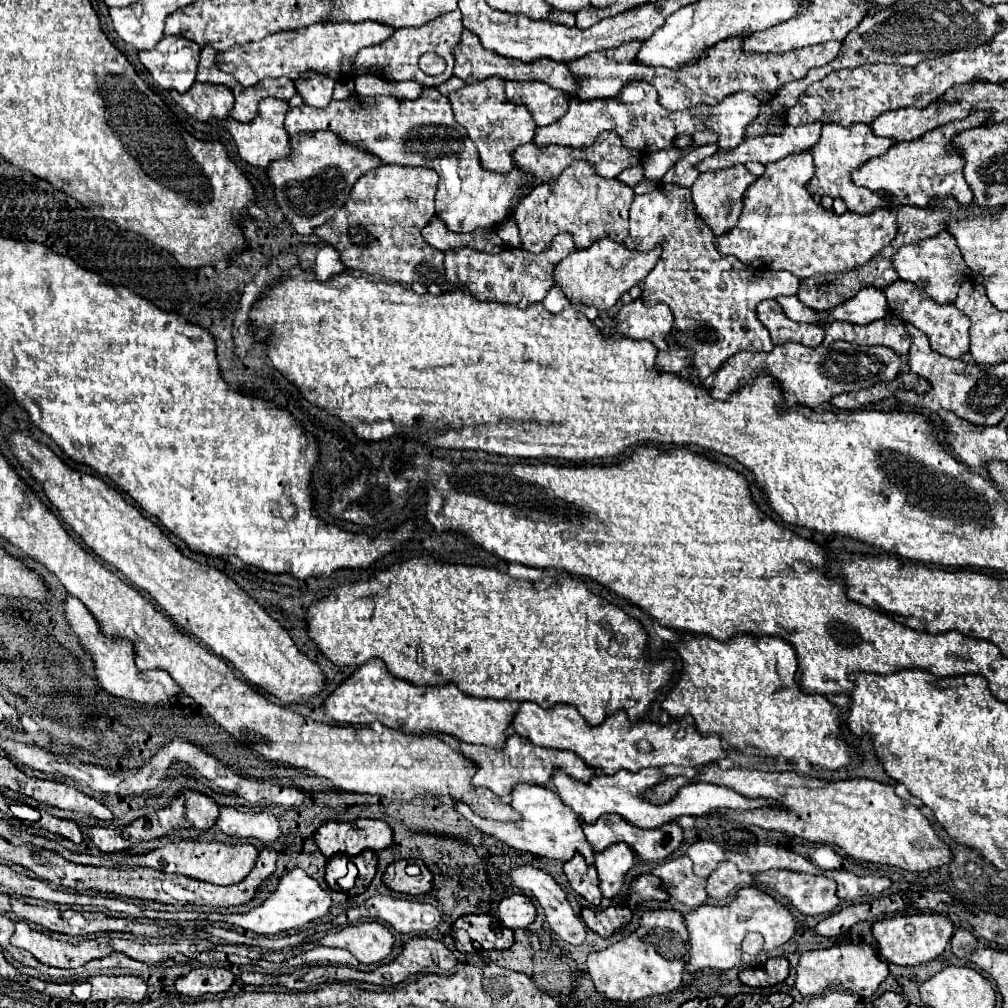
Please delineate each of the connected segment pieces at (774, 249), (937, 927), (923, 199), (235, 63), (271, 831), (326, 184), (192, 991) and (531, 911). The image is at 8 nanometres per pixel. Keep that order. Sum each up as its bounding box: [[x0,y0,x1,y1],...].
[[717,152,897,280],[873,914,953,966],[851,112,989,208],[215,20,391,86],[217,808,279,844],[267,132,379,234],[175,968,235,998],[499,894,537,930]]

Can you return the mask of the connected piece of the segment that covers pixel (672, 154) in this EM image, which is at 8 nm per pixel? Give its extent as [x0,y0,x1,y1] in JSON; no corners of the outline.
[641,148,693,181]

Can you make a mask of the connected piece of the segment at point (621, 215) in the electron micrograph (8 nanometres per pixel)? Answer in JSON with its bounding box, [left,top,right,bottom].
[513,160,633,254]

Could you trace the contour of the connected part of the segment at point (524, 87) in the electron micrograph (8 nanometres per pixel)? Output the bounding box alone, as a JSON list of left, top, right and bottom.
[505,82,569,126]

